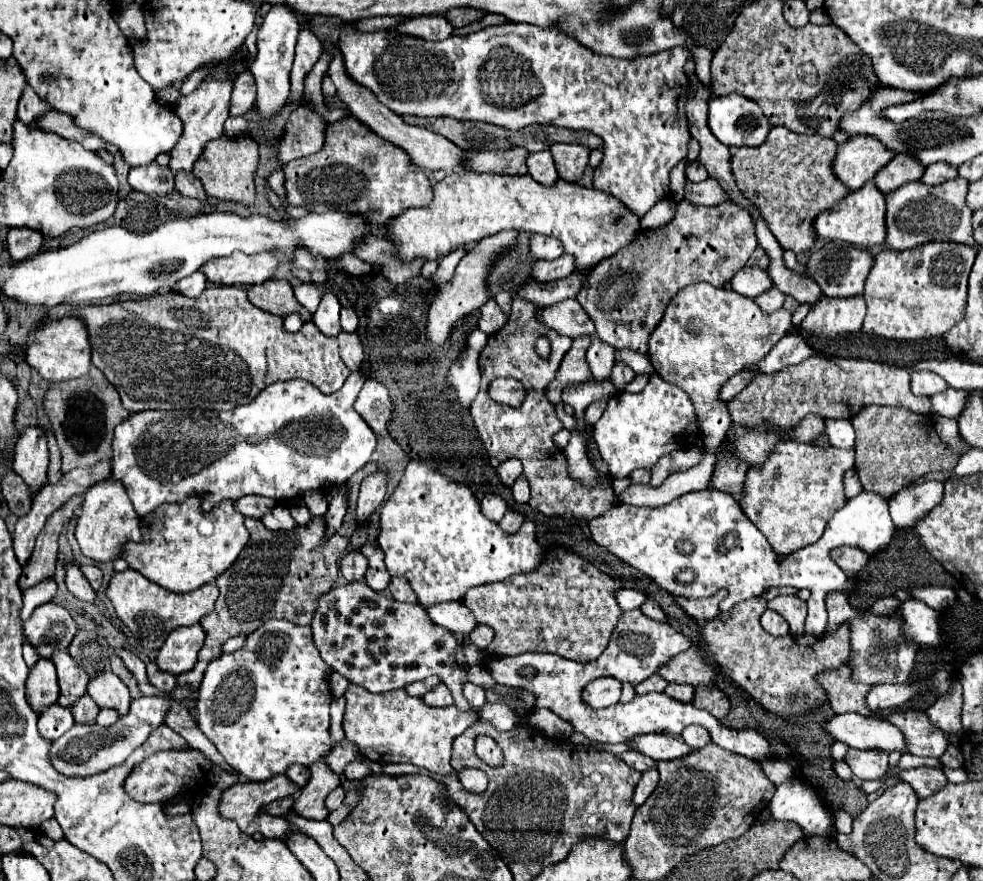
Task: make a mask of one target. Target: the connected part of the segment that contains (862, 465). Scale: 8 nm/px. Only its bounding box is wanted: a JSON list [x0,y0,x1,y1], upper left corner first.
[851,406,961,498]

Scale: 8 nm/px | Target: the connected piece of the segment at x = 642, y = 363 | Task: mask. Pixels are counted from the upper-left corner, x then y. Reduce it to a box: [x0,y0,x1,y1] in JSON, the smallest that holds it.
[615,352,651,374]

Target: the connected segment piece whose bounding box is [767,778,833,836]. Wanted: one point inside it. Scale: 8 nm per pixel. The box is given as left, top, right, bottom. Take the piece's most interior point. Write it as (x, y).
(795, 801)

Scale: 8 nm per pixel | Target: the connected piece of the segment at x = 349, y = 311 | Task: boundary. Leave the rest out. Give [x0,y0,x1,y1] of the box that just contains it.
[341,308,359,332]

